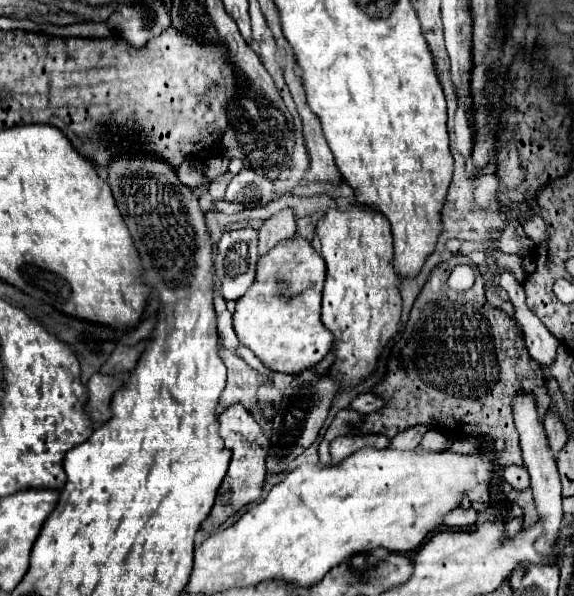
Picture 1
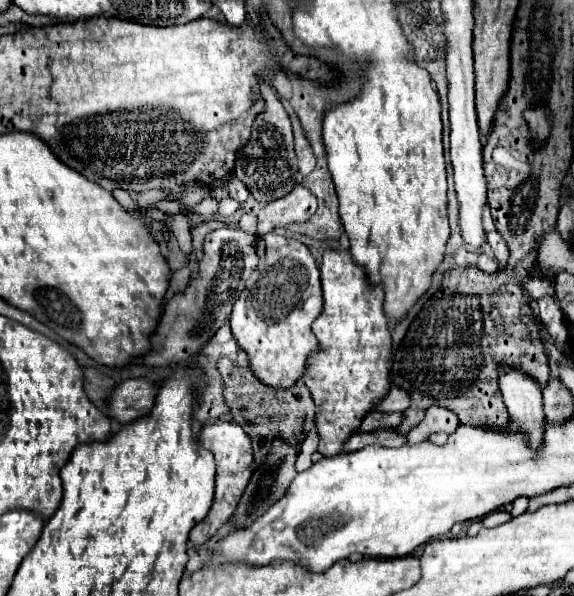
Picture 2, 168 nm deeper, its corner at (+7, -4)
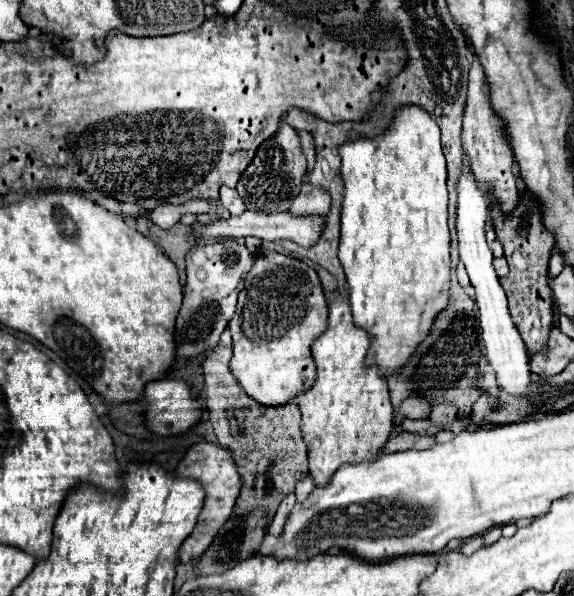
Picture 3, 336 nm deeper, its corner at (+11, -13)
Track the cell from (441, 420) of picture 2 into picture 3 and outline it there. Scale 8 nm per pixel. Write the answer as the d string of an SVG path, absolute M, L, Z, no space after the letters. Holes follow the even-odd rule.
M436 404L428 416L428 420L436 426L450 426L456 420L456 408L448 404Z

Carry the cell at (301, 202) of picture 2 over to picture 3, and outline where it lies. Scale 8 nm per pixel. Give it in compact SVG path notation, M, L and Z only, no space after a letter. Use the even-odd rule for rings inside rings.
M302 184L300 194L292 200L292 208L288 210L292 216L324 216L328 212L328 194L320 192L320 188L312 188L310 184Z

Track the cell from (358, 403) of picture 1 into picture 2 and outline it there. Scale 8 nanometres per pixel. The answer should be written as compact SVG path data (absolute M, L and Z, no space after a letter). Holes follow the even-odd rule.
M392 387L392 391L388 393L388 397L384 397L376 409L382 413L392 413L392 411L406 411L410 407L410 399L408 393L400 391L400 387Z

